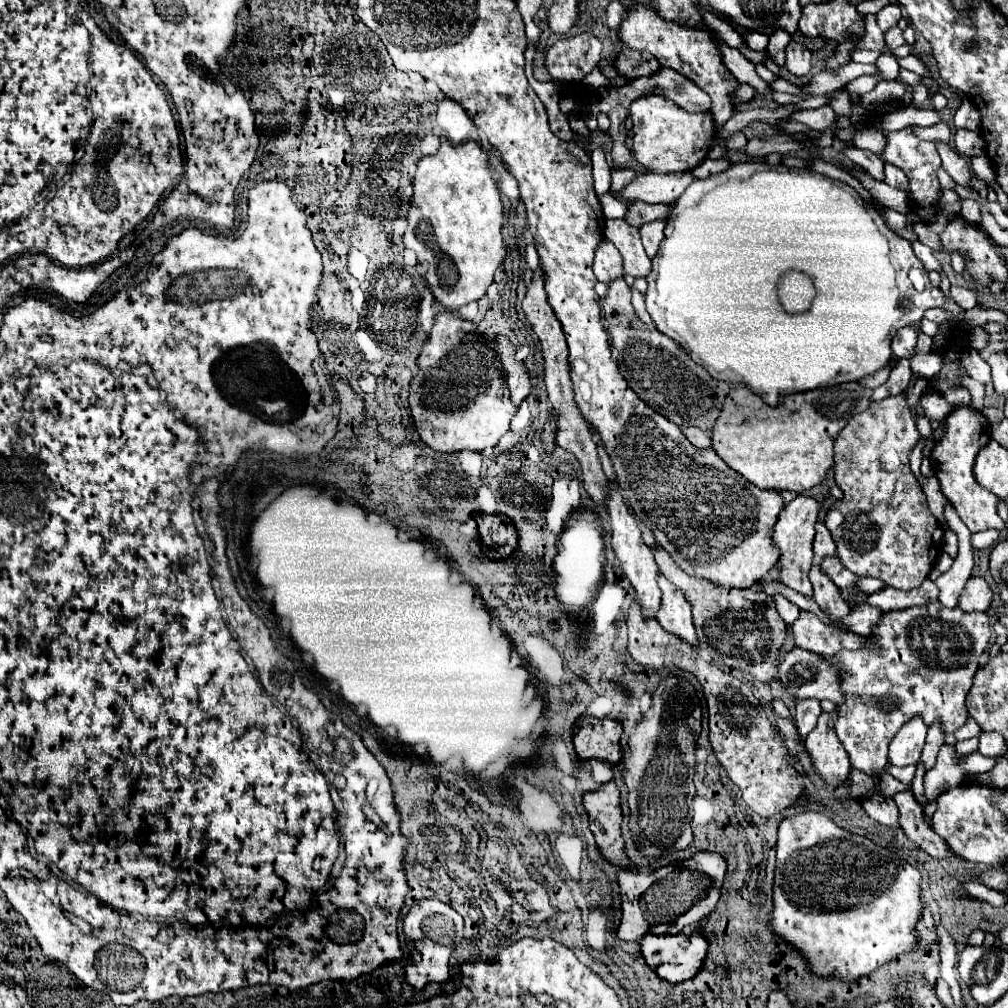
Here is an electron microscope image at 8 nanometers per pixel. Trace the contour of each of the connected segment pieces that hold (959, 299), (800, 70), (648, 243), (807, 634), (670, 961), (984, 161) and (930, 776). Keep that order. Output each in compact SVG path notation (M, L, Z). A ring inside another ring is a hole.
M952 285L950 295L952 295L952 299L954 299L962 309L972 309L972 307L976 305L976 295L974 295L972 289L966 289L966 287L960 287L960 285Z
M790 41L786 47L786 69L792 75L808 75L810 73L810 51L806 49L806 45Z
M658 221L658 223L648 223L646 227L640 229L642 243L644 243L646 255L648 255L650 259L658 253L658 245L660 245L660 241L664 239L664 233L662 233L664 227L666 227L666 223L664 223L664 221Z
M802 611L792 625L796 645L806 651L816 651L820 655L834 655L836 651L854 649L862 645L864 635L854 635L852 631L838 629L820 621L814 613Z
M694 931L690 935L646 935L640 943L644 961L666 981L680 983L700 973L710 941Z
M986 155L972 159L972 169L974 169L974 175L978 175L980 179L984 179L986 183L996 183L994 167L992 167L992 163L990 163L990 159Z
M944 743L940 747L936 765L932 769L928 769L924 775L926 799L932 801L940 793L966 783L972 775L980 775L980 773L990 771L994 767L994 761L996 761L994 757L984 757L978 751L960 757L956 753L954 745Z

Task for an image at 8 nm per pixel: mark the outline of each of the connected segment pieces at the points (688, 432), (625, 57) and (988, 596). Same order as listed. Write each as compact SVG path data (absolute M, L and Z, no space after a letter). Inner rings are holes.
M682 427L684 435L690 439L690 443L698 449L710 449L710 433L698 429L698 427Z
M620 43L620 53L616 59L616 67L620 71L620 75L626 77L640 77L640 75L650 75L654 73L660 65L654 59L654 55L646 53L646 51L632 51L626 45Z
M970 577L964 593L960 595L958 607L962 611L986 611L992 601L992 587L984 577Z

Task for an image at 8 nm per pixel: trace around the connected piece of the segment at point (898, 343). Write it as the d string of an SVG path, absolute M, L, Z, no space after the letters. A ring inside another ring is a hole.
M914 323L910 327L902 327L896 337L892 339L892 353L902 359L902 357L912 357L914 355L914 347L916 347L916 339L920 333L920 323Z

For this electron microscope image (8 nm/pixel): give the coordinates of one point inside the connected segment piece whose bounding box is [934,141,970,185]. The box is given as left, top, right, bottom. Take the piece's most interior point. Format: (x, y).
(957, 167)

